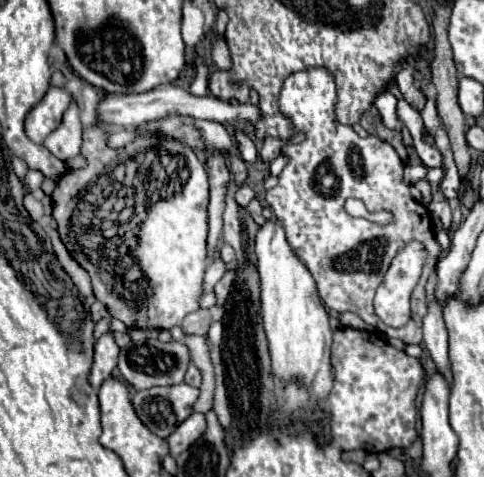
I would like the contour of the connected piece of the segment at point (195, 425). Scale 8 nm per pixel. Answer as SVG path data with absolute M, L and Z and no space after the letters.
M191 413L169 437L169 449L171 449L171 455L177 457L179 453L183 453L187 447L191 447L205 431L205 415L203 413Z

